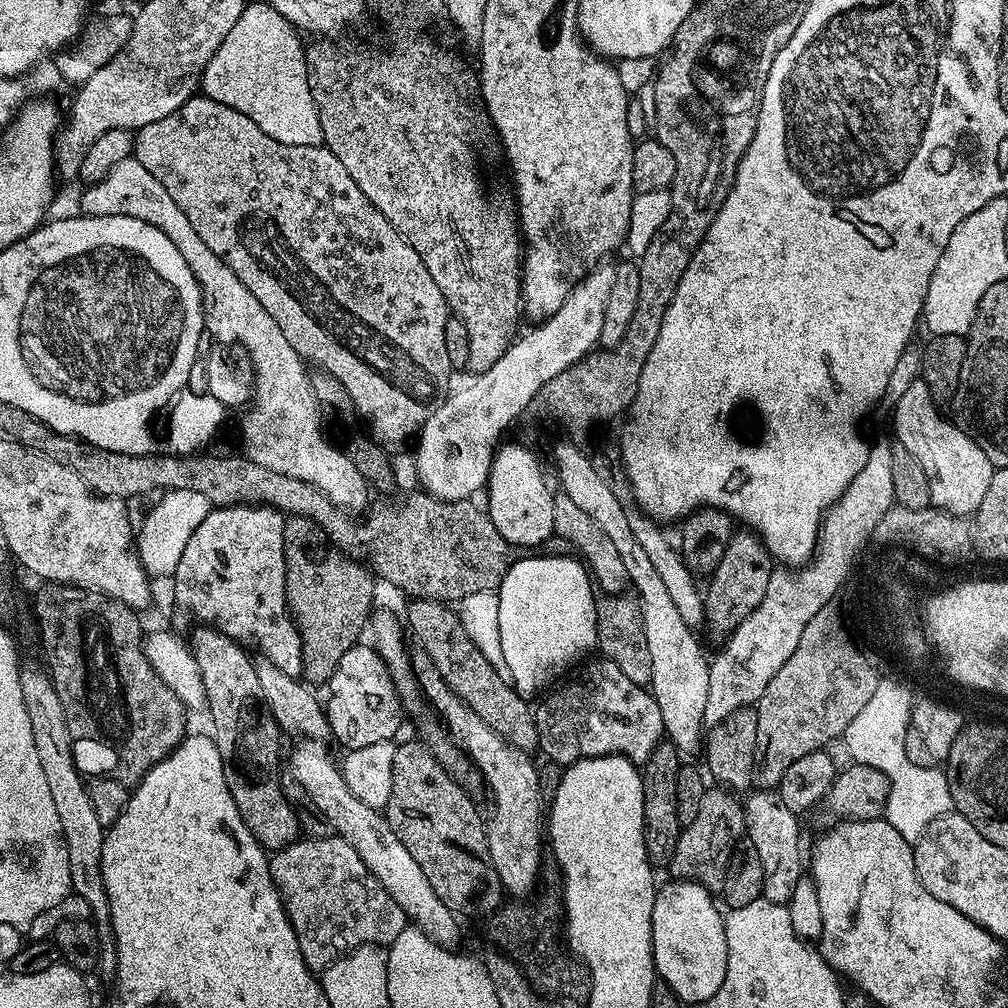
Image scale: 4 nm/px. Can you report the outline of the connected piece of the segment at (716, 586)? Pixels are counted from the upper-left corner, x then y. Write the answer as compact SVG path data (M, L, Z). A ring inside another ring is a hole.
M740 530L733 535L720 565L710 574L708 592L704 596L704 624L716 636L728 638L732 632L758 607L765 597L773 570L773 558L764 541L751 530Z

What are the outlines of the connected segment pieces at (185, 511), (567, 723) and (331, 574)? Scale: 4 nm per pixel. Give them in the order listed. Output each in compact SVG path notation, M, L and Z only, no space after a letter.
M174 490L163 493L147 514L141 528L136 534L137 556L140 564L149 577L170 578L175 575L178 561L186 548L190 535L198 528L202 519L206 518L212 505L208 496L195 493L194 490Z
M591 660L579 669L581 672L573 680L565 679L539 701L540 708L538 704L534 712L536 729L540 735L539 751L545 752L559 766L574 764L577 760L589 760L591 756L625 756L633 762L646 761L666 736L658 702L645 685L630 682L630 678L618 670L613 660Z
M305 516L285 519L284 557L288 611L302 638L302 676L323 685L342 662L342 654L357 644L369 627L374 576L361 561L337 552L323 530Z

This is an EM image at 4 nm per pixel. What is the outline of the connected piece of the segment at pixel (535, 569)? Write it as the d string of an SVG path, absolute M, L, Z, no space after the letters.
M539 554L525 556L528 556L525 560L524 557L517 559L510 566L500 583L498 630L502 634L502 658L506 658L506 667L510 669L512 687L518 695L533 698L551 689L571 664L579 665L589 655L587 652L597 647L598 596L587 567L579 559Z

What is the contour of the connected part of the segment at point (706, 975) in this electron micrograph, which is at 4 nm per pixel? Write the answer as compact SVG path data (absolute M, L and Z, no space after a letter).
M679 878L659 889L652 915L652 957L656 975L676 995L681 1005L698 1006L722 986L726 978L724 916L716 909L713 893L693 880Z

